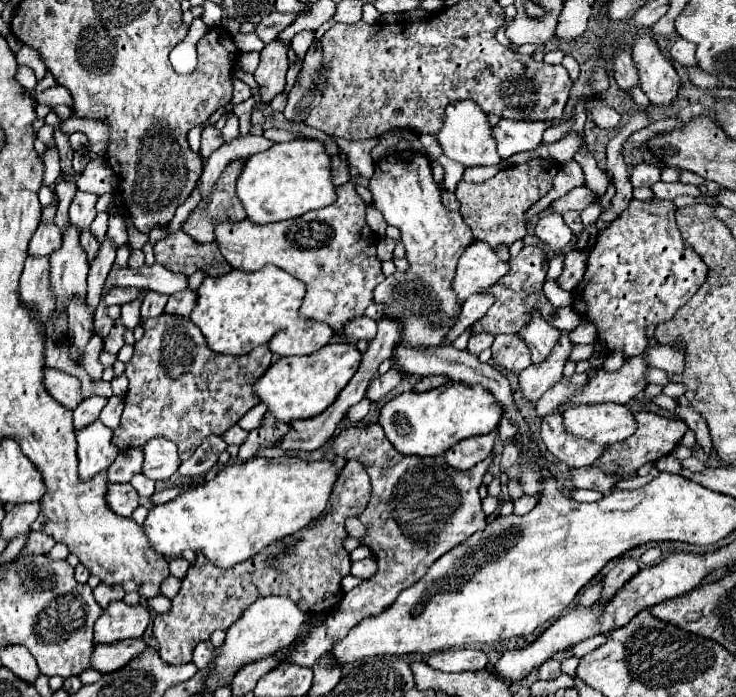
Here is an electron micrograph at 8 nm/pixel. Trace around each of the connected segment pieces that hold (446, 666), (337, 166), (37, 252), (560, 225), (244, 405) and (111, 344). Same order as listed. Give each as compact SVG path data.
M450 649L442 653L432 653L430 657L426 657L426 663L438 671L462 673L470 669L484 669L488 665L488 659L482 651L476 649Z
M331 155L332 163L332 177L336 185L344 185L349 181L349 166L346 162L342 161L337 155Z
M40 221L36 233L30 241L28 253L32 257L48 257L52 251L60 249L60 245L62 245L62 231L54 223Z
M546 213L540 217L538 225L536 225L536 237L552 251L552 253L560 253L564 251L564 247L570 243L572 239L572 231L570 227L564 223L562 215L558 213Z
M162 313L160 317L144 319L142 327L146 333L140 341L136 341L134 357L126 365L126 375L130 381L126 407L120 425L114 429L112 441L114 445L118 445L118 451L124 451L142 447L154 437L164 437L178 445L178 453L182 461L186 461L208 435L222 435L226 429L236 425L246 411L260 403L258 395L254 393L254 381L258 381L258 377L266 373L266 367L272 365L272 353L268 345L258 345L258 349L252 349L246 355L214 353L206 345L200 329L188 317Z
M120 319L116 320L114 324L109 336L104 341L104 351L116 355L125 344L123 337L125 326Z

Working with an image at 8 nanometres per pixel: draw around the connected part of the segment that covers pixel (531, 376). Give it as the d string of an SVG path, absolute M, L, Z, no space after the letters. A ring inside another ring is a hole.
M562 331L562 337L558 339L558 345L554 345L554 349L550 351L550 357L538 365L532 363L520 373L520 389L526 399L536 403L542 397L542 393L550 389L550 385L562 379L564 363L568 361L572 347L574 343L570 341L568 331Z

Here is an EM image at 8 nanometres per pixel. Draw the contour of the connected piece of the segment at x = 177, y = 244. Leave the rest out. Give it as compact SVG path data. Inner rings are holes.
M184 231L168 233L154 245L156 261L174 273L182 273L190 277L196 271L204 271L210 277L220 277L232 267L222 257L218 243L198 245Z

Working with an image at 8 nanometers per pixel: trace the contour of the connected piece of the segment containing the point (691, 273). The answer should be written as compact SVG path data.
M632 199L628 209L596 237L584 279L572 295L574 309L598 325L598 339L606 341L608 351L622 349L626 357L642 355L648 347L646 327L670 321L706 281L706 263L682 241L674 213L672 201Z

